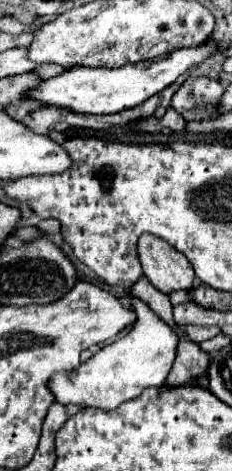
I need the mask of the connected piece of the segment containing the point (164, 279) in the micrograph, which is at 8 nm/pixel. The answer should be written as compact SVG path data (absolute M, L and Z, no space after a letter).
M141 235L139 237L139 261L147 279L163 293L173 293L177 289L191 289L193 287L193 267L187 257L179 255L169 243L155 235Z

